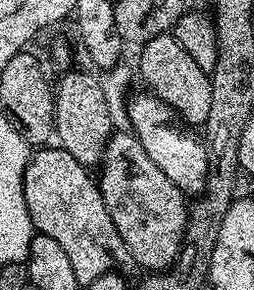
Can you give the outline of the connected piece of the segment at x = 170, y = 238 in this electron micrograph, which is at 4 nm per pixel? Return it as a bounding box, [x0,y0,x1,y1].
[97,130,186,270]

